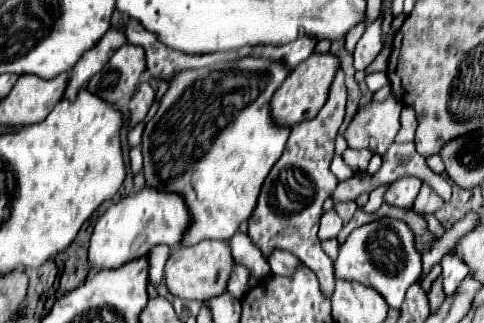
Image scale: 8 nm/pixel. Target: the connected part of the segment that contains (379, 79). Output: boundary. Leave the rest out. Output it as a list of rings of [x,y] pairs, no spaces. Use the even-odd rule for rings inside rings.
[[[373,72],[366,74],[365,82],[372,93],[378,91],[385,83],[385,78],[387,77],[385,72]]]

